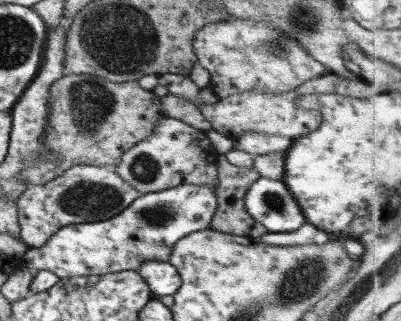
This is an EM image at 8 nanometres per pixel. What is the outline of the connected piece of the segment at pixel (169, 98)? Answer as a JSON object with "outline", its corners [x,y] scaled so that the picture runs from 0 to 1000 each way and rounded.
{"outline":[[[416,290],[399,305],[401,340],[414,352],[416,368],[459,377],[486,402],[516,411],[529,402],[526,383],[511,371],[504,349],[476,315],[456,308],[431,290]]]}

